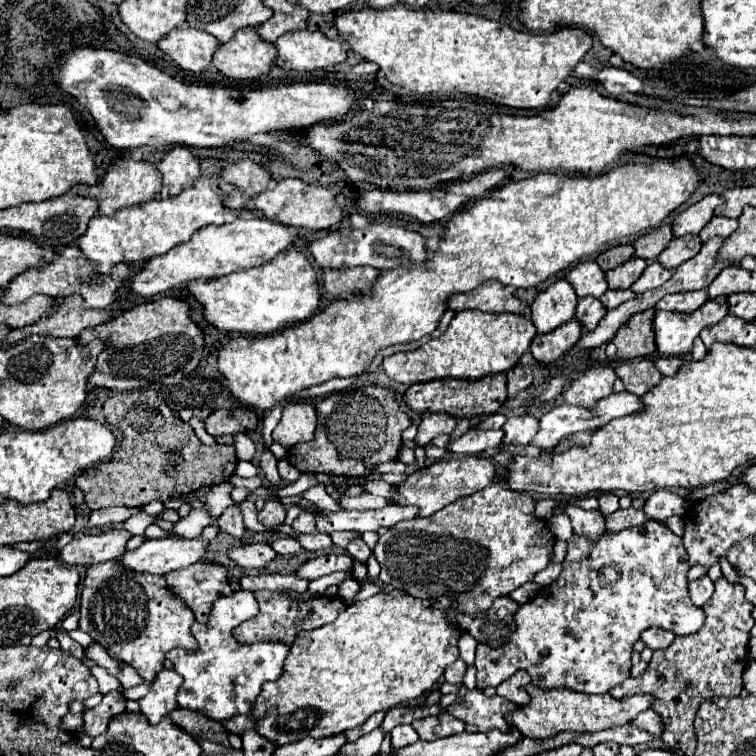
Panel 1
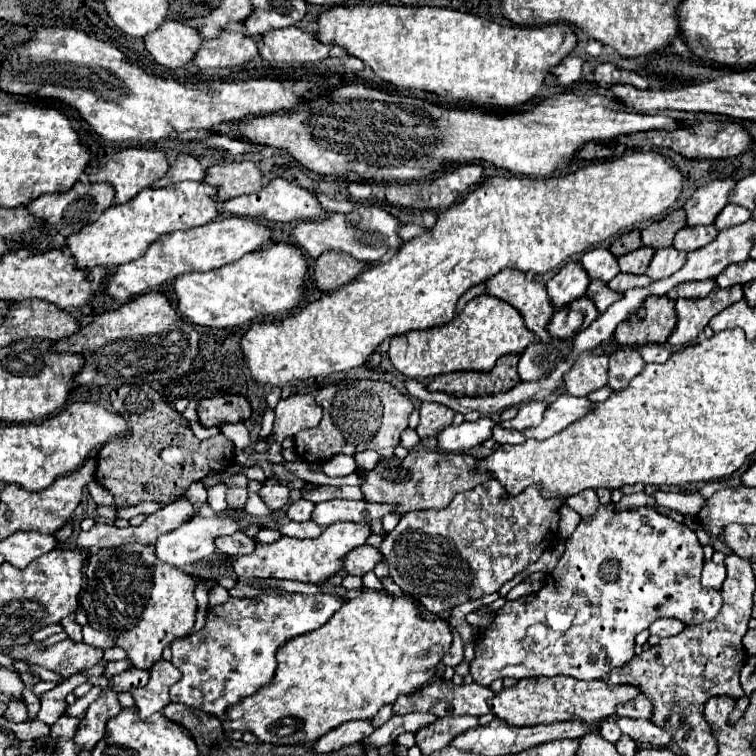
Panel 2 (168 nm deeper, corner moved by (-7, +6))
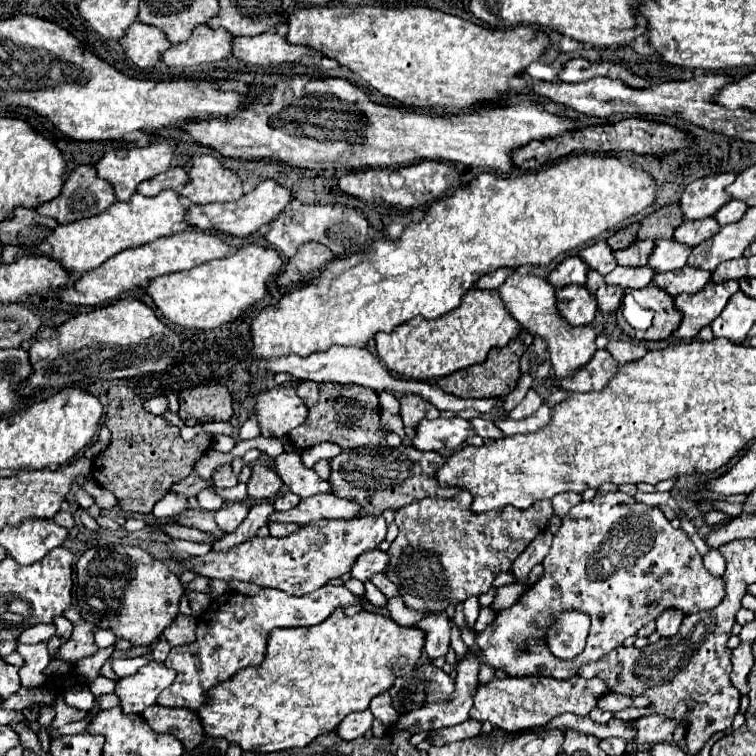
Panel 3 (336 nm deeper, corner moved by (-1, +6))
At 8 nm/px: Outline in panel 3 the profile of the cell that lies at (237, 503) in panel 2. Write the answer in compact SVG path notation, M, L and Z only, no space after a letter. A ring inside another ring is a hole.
M221 466L213 472L213 482L217 488L231 488L237 486L237 476L231 472L231 466Z

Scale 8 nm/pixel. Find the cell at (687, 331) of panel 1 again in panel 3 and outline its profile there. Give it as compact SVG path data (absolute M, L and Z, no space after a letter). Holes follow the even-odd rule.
M729 280L723 284L709 282L697 294L679 294L675 298L675 308L683 314L683 320L673 336L685 340L695 338L703 326L711 324L721 314L735 292L739 292L739 284Z

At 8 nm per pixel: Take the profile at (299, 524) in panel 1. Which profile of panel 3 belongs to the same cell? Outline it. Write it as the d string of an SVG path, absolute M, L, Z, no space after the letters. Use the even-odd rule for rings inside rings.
M289 492L289 494L285 494L285 496L279 496L273 506L275 506L275 510L283 512L283 510L289 510L289 508L295 508L299 502L301 502L301 498Z

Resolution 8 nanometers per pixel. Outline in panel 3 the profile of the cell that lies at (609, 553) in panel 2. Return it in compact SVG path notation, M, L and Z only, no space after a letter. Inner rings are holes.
M623 492L615 494L597 494L589 502L581 502L571 508L571 512L563 518L561 530L555 534L549 554L543 560L543 576L511 606L505 610L499 610L495 614L495 620L475 636L475 650L467 650L467 654L457 664L457 684L455 694L447 702L435 702L423 708L417 708L413 712L405 712L399 716L399 720L393 724L393 728L407 730L411 734L447 728L461 724L469 718L469 710L473 704L475 688L479 686L479 668L481 664L489 664L495 670L503 670L507 676L551 676L551 678L571 678L577 674L577 670L589 662L595 662L603 658L607 652L619 648L625 638L635 636L637 630L653 620L663 610L675 608L683 614L697 614L703 610L715 608L723 596L725 586L721 578L711 576L703 568L703 560L695 548L695 544L689 540L689 536L683 530L677 530L671 526L671 522L663 516L663 512L655 506L645 506L633 500L633 496L627 496ZM567 610L587 612L591 624L589 638L585 650L571 658L563 660L551 654L547 648L545 634L551 628L551 616Z

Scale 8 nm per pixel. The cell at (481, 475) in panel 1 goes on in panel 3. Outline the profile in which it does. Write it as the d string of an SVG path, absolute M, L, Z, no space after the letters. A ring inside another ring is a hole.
M401 444L399 448L369 446L343 450L339 456L331 458L333 472L329 476L329 482L335 496L361 504L361 514L381 516L385 510L399 510L425 496L451 498L461 492L461 488L441 488L439 480L435 480L435 470L439 470L445 462L447 458L439 452L421 452L415 446L407 444Z

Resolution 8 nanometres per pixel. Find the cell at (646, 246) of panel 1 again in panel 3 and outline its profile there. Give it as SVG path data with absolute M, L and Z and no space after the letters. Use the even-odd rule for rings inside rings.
M671 204L671 206L665 206L649 216L645 216L645 220L641 222L641 228L639 228L639 234L637 238L639 240L671 240L673 238L673 230L683 222L683 214L681 214L681 208L679 204Z

